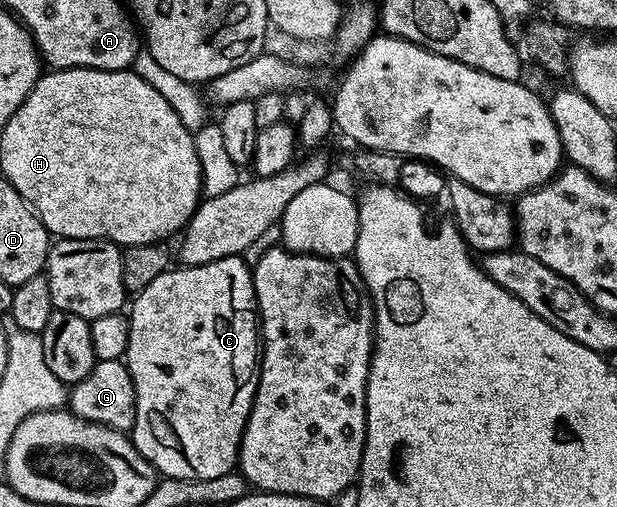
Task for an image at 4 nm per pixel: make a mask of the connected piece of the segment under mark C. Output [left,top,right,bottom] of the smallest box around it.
[126,256,262,480]

